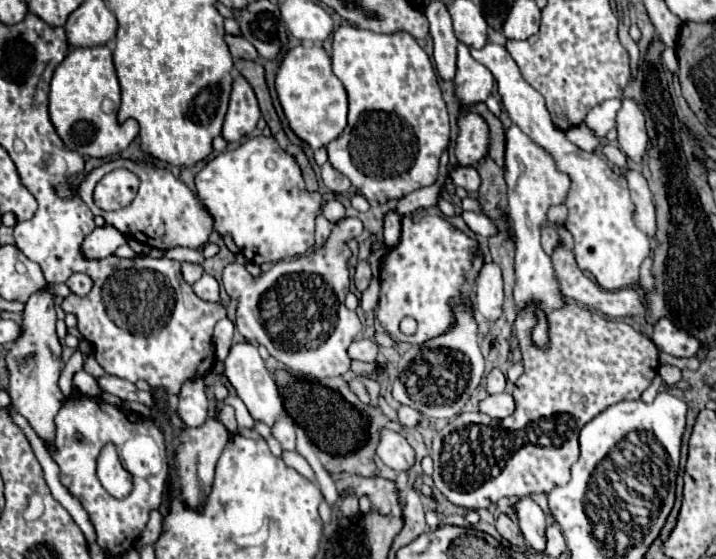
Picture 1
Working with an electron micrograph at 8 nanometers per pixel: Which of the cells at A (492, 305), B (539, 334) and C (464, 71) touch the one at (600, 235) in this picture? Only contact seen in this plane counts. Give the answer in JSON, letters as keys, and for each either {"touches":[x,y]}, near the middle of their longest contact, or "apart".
{"A":"apart","B":{"touches":[548,154]},"C":{"touches":[484,66]}}

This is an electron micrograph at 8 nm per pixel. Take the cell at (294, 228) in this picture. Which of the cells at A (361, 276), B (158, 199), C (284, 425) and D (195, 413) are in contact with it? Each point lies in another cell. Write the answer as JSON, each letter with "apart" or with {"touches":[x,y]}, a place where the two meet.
{"A":"apart","B":{"touches":[206,210]},"C":"apart","D":"apart"}

